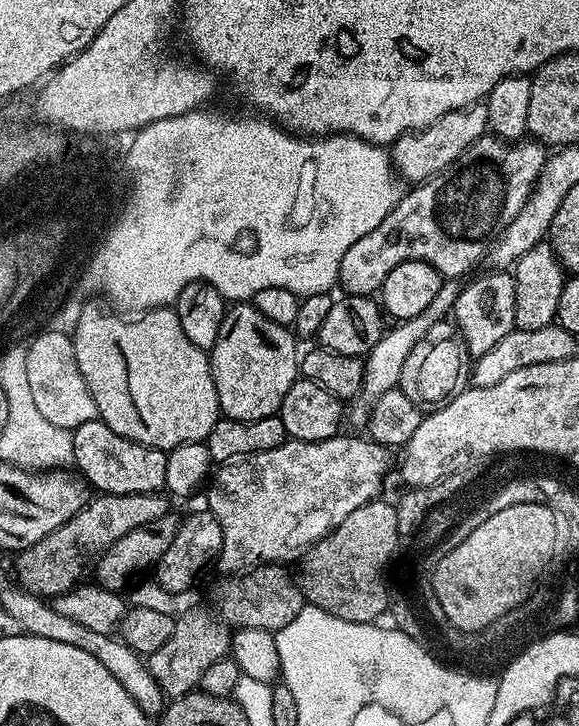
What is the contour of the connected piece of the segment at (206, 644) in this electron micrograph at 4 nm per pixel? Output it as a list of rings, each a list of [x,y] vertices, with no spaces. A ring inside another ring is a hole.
[[[188,612],[172,625],[170,638],[158,646],[146,663],[154,682],[164,691],[165,697],[184,696],[199,685],[202,674],[214,662],[225,659],[230,652],[230,632],[220,625],[216,616],[208,612]]]

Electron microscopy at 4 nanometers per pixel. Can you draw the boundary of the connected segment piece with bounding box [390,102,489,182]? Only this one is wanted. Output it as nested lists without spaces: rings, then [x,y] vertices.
[[[477,102],[468,108],[447,112],[430,126],[409,132],[407,136],[400,136],[390,150],[392,167],[405,181],[429,180],[430,177],[450,167],[475,140],[479,140],[488,131],[488,109],[483,103]]]

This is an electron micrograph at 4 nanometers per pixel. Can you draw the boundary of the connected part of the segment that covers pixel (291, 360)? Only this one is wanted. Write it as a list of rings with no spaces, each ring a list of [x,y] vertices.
[[[250,302],[233,303],[225,311],[210,359],[220,411],[227,419],[257,420],[279,413],[286,390],[298,378],[296,343],[297,337],[285,325],[270,322]]]

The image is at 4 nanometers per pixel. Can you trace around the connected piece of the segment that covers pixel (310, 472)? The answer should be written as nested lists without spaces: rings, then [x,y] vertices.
[[[337,434],[318,442],[289,438],[274,450],[241,456],[221,463],[215,469],[206,488],[207,511],[212,513],[218,526],[222,526],[222,546],[220,555],[214,561],[215,567],[220,567],[224,574],[244,574],[249,570],[259,569],[256,568],[259,564],[272,564],[275,560],[295,561],[299,548],[311,548],[327,532],[332,532],[346,517],[354,514],[358,506],[381,495],[380,487],[383,486],[384,475],[388,472],[389,449],[363,435],[344,435]]]

